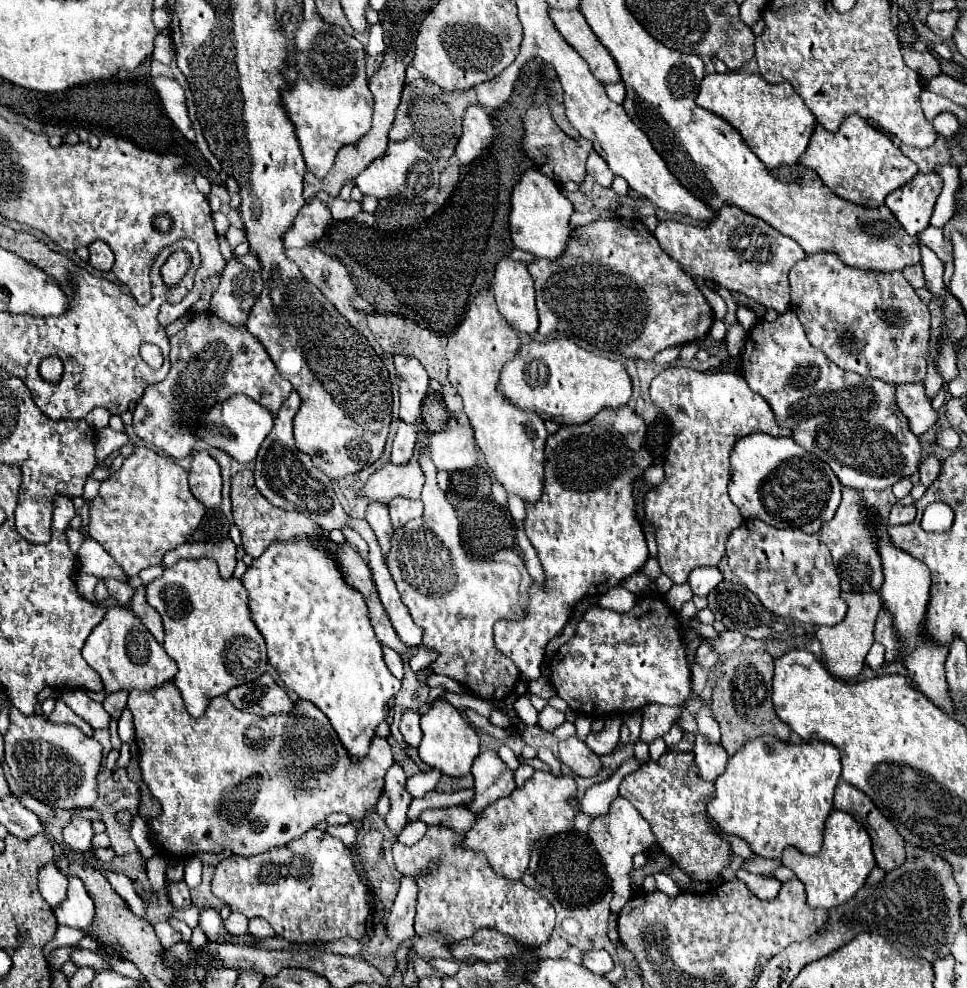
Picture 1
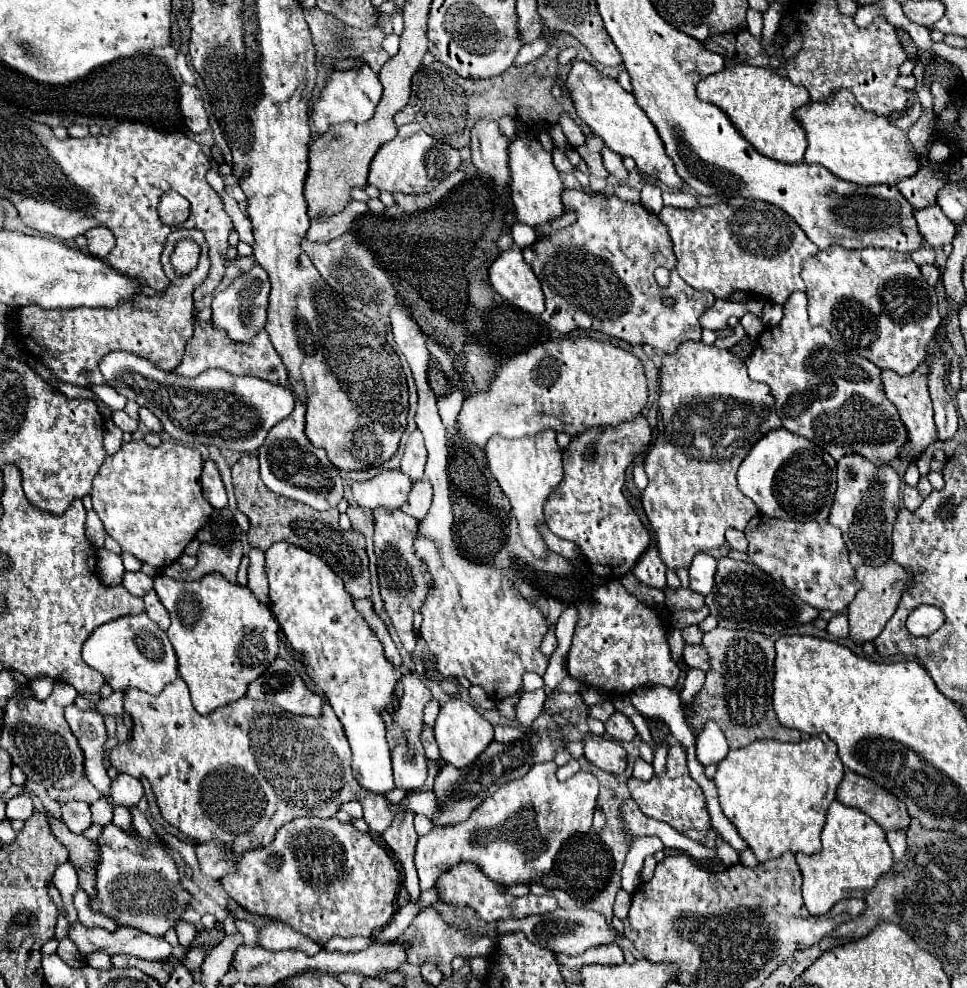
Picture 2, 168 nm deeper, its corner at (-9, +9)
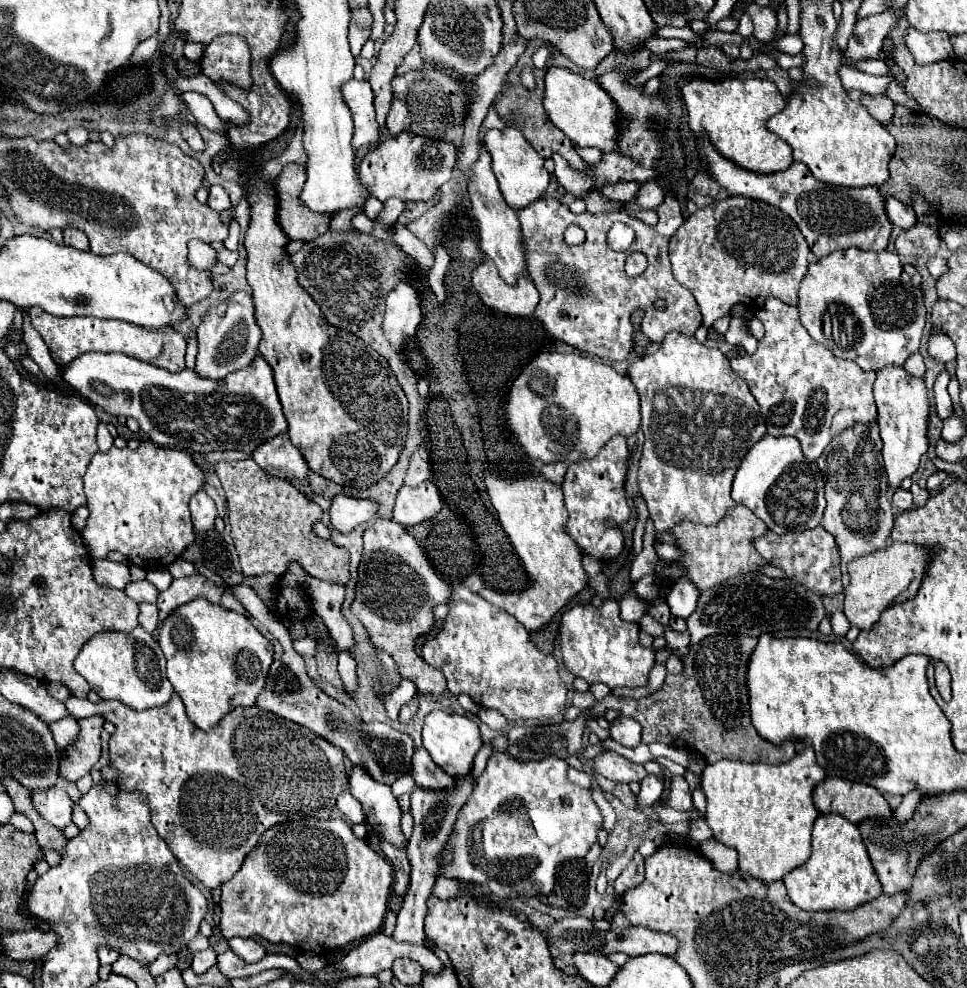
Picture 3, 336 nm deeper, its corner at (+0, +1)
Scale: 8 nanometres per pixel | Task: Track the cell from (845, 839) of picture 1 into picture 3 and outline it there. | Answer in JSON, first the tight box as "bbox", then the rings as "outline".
{"bbox":[783,814,881,910],"outline":[[[839,814],[817,816],[813,824],[813,852],[811,858],[785,874],[783,878],[787,886],[787,894],[795,906],[801,910],[853,910],[859,904],[865,904],[881,894],[879,880],[875,878],[875,870],[871,860],[867,858],[867,850],[863,848],[863,840],[859,838],[859,830],[855,824],[845,820]]]}

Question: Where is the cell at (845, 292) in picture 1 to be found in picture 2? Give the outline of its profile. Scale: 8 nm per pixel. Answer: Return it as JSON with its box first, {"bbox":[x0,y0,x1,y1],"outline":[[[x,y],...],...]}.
{"bbox":[802,246,942,374],"outline":[[[830,246],[802,262],[802,280],[806,284],[808,314],[814,326],[824,326],[832,340],[852,354],[864,356],[880,370],[894,370],[896,374],[912,374],[928,356],[928,342],[934,338],[942,318],[938,314],[938,300],[932,286],[920,274],[920,268],[912,262],[910,254],[894,250],[864,248],[846,250],[842,246]]]}

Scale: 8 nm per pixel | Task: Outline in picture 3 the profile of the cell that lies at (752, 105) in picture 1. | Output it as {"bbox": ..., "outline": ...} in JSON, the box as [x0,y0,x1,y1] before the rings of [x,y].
{"bbox":[681,78,791,174],"outline":[[[695,78],[681,88],[681,96],[687,108],[689,128],[695,132],[695,138],[703,138],[703,134],[707,134],[715,150],[739,168],[771,174],[787,170],[787,166],[791,166],[791,148],[765,126],[765,122],[773,114],[781,112],[785,104],[773,82],[761,78],[731,78],[721,82]]]}

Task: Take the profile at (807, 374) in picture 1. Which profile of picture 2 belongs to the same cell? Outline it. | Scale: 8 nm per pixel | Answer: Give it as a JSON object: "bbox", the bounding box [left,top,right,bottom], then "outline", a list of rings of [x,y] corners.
{"bbox":[746,292,908,468],"outline":[[[804,292],[792,294],[792,298],[784,304],[782,322],[776,328],[764,330],[746,366],[752,380],[770,386],[784,428],[816,442],[818,446],[824,446],[824,450],[828,450],[834,460],[840,460],[846,454],[860,454],[868,458],[876,468],[882,468],[900,458],[900,452],[908,444],[908,430],[900,420],[896,406],[884,394],[880,368],[862,356],[840,350],[832,342],[828,330],[824,330],[822,326],[812,326],[806,314]]]}

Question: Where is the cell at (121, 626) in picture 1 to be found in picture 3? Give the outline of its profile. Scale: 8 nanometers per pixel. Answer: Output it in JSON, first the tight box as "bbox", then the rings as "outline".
{"bbox":[75,626,173,710],"outline":[[[141,626],[131,630],[129,634],[123,634],[123,632],[97,634],[77,654],[75,670],[89,682],[91,690],[95,690],[99,694],[99,698],[103,698],[103,700],[119,700],[119,702],[123,702],[125,706],[129,706],[133,710],[147,710],[147,708],[161,706],[173,694],[173,686],[165,676],[165,656],[161,652],[159,644]]]}

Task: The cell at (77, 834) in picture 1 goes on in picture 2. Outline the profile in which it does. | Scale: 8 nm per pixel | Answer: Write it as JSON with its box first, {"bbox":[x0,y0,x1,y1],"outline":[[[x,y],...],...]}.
{"bbox":[62,802,92,834],"outline":[[[66,802],[66,804],[62,804],[62,822],[74,834],[82,834],[92,824],[90,806],[86,802]]]}

